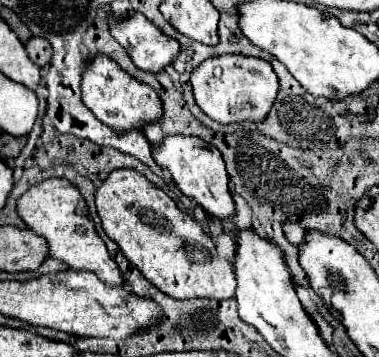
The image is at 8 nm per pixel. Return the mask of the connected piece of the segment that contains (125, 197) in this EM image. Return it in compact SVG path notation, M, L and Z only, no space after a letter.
M116 169L96 191L96 207L102 219L104 233L120 247L124 257L162 293L174 299L230 299L234 297L234 273L230 271L230 261L216 255L216 247L210 235L204 233L200 223L178 209L172 197L158 189L152 181L134 169Z

